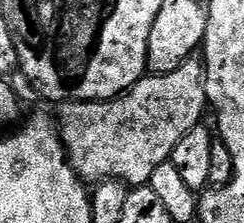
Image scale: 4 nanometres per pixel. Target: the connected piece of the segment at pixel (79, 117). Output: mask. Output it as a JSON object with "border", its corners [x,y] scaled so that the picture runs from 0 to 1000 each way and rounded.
{"border":[[[779,260],[697,323],[598,336],[525,413],[459,448],[426,457],[303,448],[254,462],[246,484],[250,628],[266,641],[266,682],[287,709],[299,758],[336,807],[410,816],[475,798],[529,834],[594,834],[607,830],[619,776],[705,704],[717,655],[734,655],[734,619],[750,619],[766,583],[828,552],[824,516],[848,502],[840,291],[820,265]]]}

